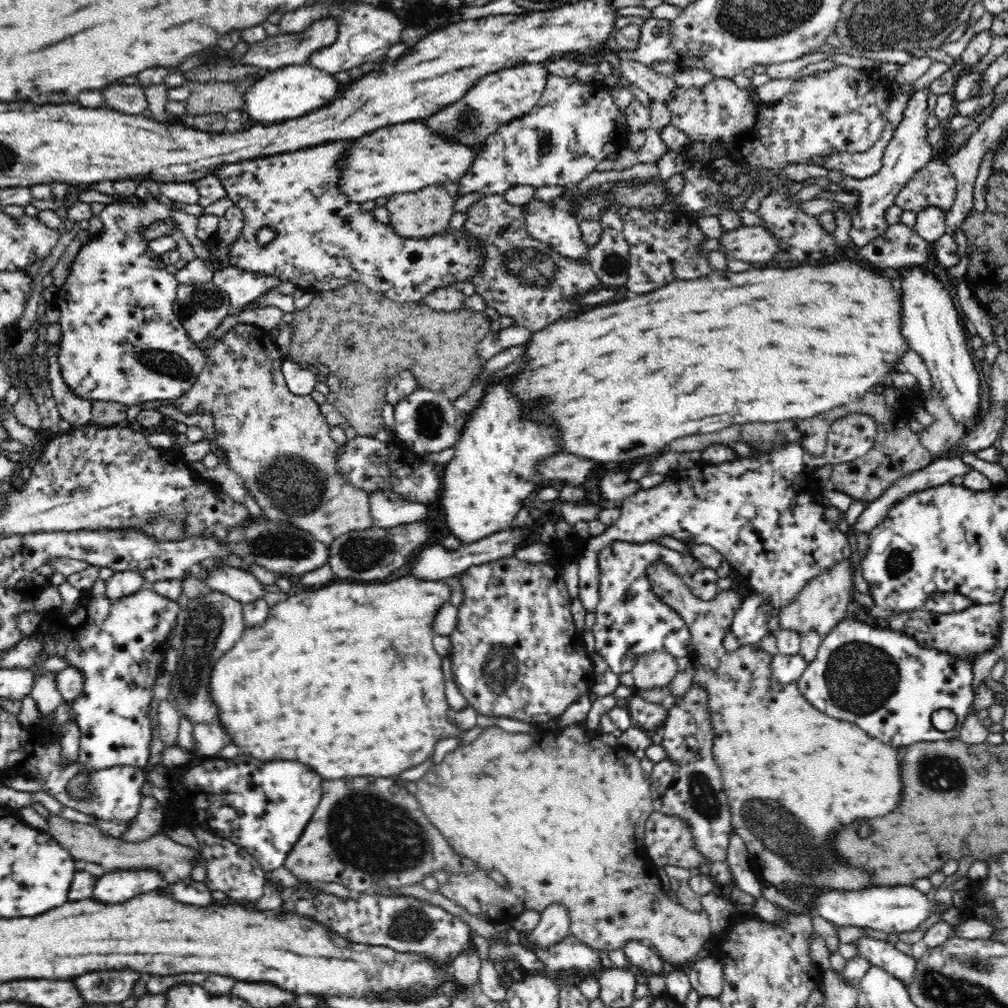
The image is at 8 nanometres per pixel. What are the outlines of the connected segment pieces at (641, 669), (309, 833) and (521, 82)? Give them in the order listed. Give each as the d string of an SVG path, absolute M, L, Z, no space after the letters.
M664 651L639 656L631 668L636 689L668 687L678 672L676 659Z
M346 778L324 780L322 797L310 823L288 853L285 868L303 884L336 883L354 895L390 893L393 889L420 883L434 870L474 872L474 861L452 851L448 841L424 815L418 799L392 778Z
M529 63L483 76L460 100L440 109L440 112L424 121L426 126L438 134L449 136L460 144L476 146L480 142L489 141L489 135L500 124L530 112L542 96L548 75L546 63Z

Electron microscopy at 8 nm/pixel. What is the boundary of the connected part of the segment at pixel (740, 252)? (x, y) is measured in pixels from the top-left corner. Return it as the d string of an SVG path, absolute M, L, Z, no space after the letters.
M747 226L726 231L721 237L723 252L732 260L766 264L776 260L779 240L764 226Z

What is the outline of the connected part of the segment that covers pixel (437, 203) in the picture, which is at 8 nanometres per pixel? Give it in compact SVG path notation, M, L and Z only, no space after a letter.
M430 185L416 192L405 192L391 195L385 209L389 211L388 223L393 226L394 232L403 237L428 238L448 228L454 210L455 197L448 193L444 185Z

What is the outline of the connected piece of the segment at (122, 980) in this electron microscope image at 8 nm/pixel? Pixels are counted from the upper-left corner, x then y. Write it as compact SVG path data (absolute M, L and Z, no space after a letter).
M92 972L76 978L76 988L84 1002L102 1005L121 1003L132 993L134 982L140 980L138 972Z

